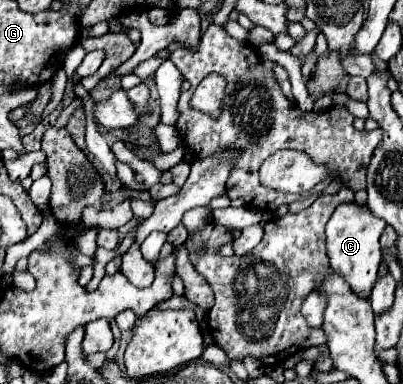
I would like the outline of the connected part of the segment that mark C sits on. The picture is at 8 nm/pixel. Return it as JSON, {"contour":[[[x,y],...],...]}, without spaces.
{"contour":[[[343,203],[337,207],[327,223],[327,257],[331,267],[349,283],[351,291],[361,299],[369,299],[371,289],[377,281],[377,271],[381,263],[379,237],[387,227],[383,219],[377,219],[369,207],[359,207],[357,203]]]}

